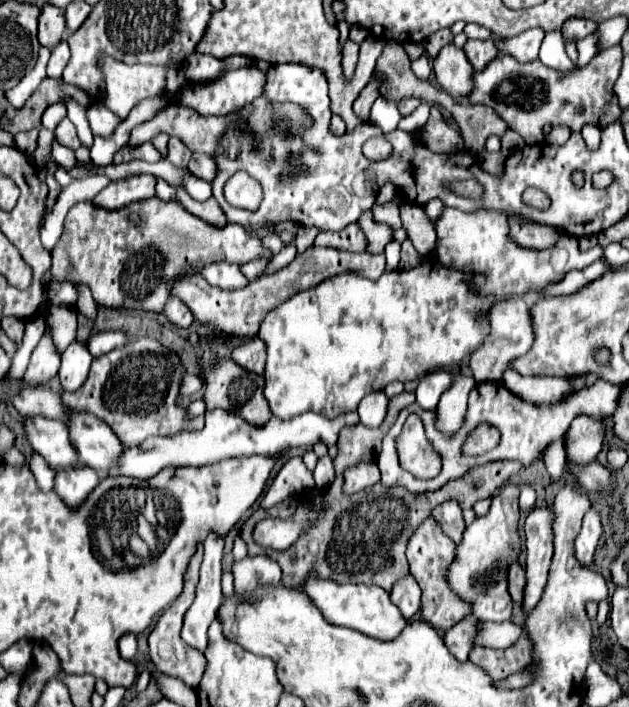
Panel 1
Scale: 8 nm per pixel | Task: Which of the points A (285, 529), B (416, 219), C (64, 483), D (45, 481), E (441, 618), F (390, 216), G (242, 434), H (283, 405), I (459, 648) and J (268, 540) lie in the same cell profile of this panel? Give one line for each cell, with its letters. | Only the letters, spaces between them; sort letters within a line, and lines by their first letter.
A J
B
C
D
E
F
G
H
I

